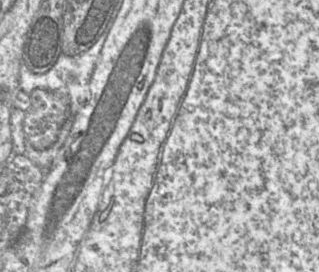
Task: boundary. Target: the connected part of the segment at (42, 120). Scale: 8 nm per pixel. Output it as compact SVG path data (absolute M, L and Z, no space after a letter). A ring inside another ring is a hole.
M35 89L30 98L31 105L23 122L26 139L37 150L48 149L56 142L66 120L72 117L69 97L61 92Z

